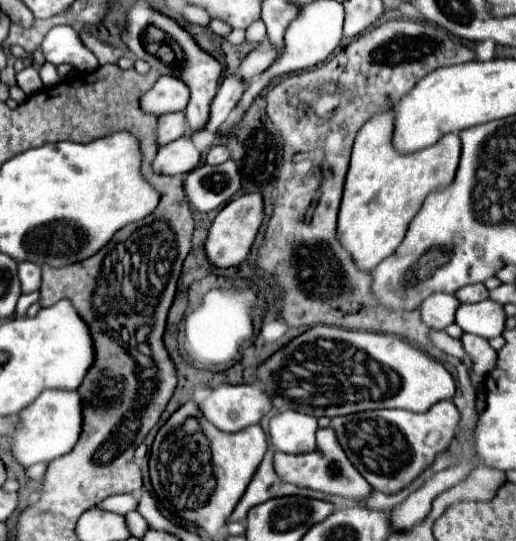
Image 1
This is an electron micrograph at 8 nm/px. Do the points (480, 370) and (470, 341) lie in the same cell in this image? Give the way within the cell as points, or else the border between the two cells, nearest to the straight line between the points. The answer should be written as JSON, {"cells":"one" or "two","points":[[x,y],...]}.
{"cells":"one","points":[[473,352]]}

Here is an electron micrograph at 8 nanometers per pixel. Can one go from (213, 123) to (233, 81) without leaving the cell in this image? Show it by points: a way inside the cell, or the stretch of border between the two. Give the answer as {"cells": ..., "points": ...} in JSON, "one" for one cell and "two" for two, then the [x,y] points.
{"cells":"one","points":[[222,102]]}

